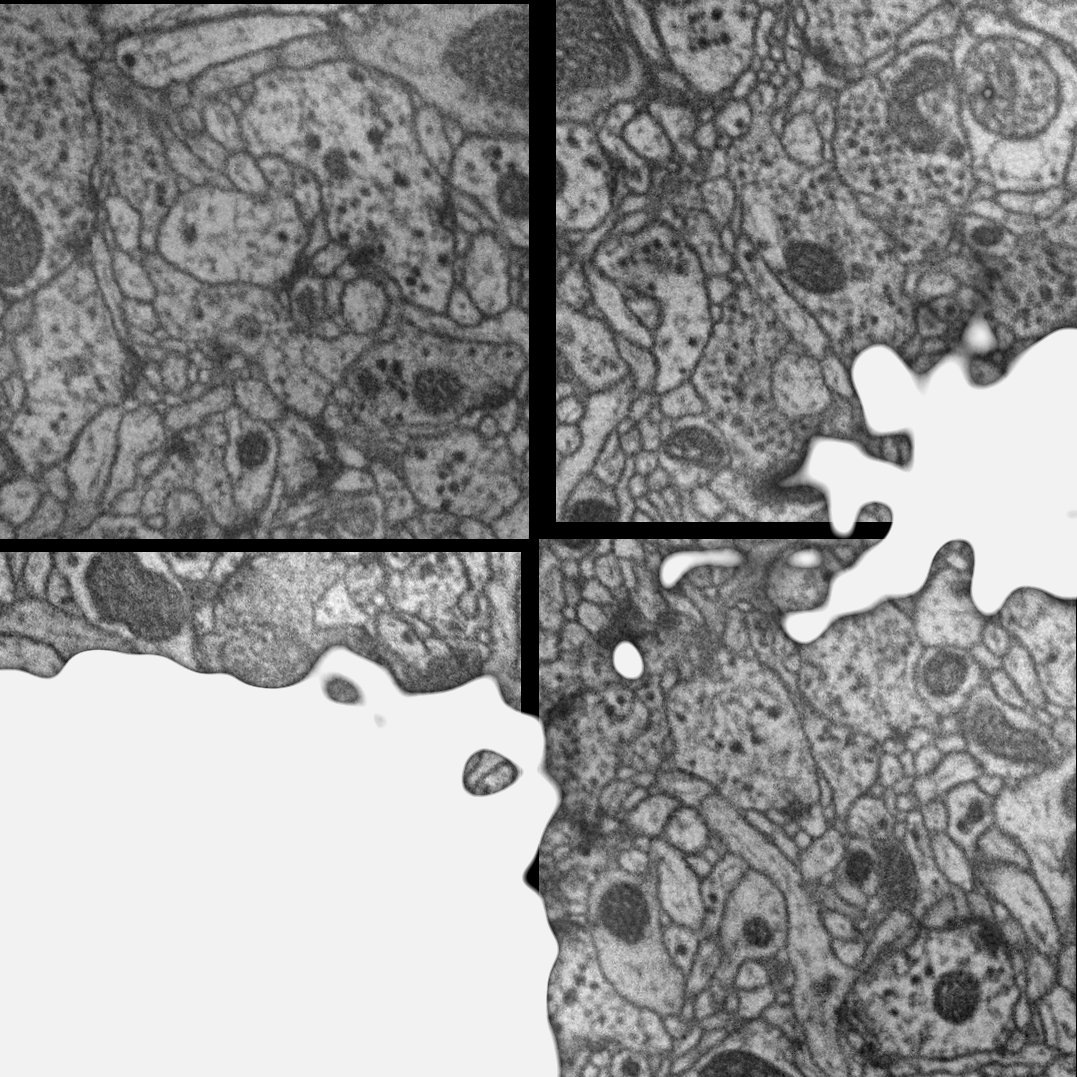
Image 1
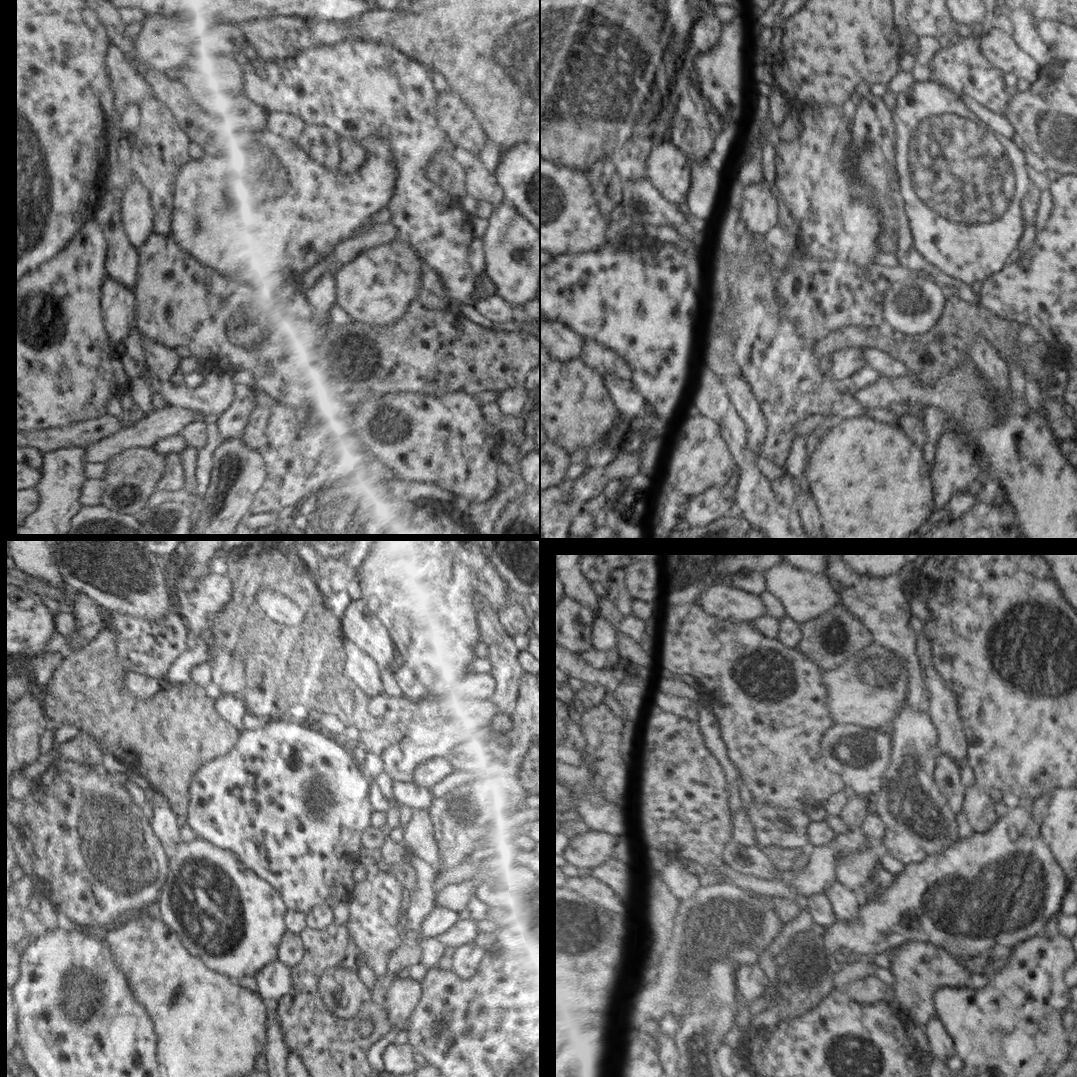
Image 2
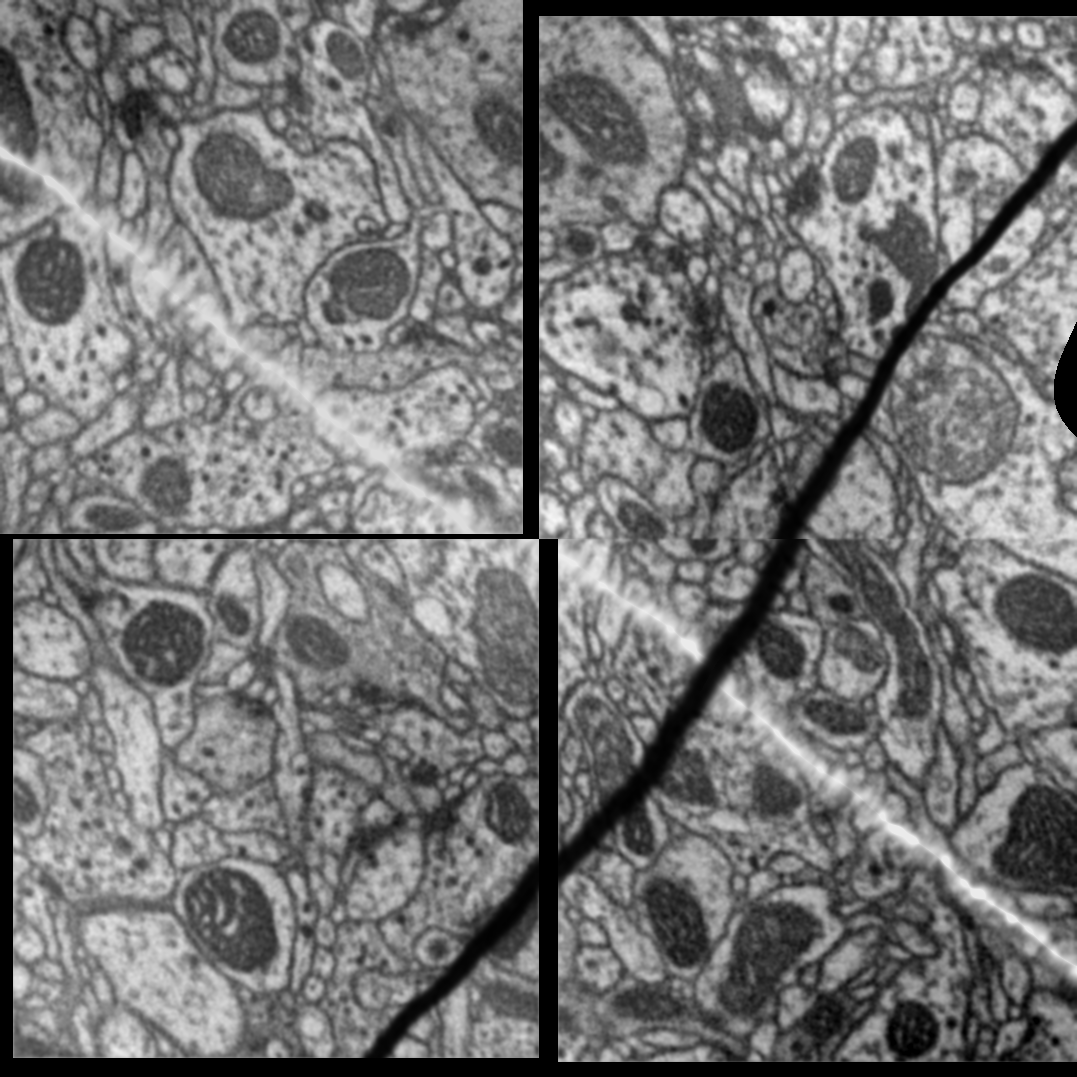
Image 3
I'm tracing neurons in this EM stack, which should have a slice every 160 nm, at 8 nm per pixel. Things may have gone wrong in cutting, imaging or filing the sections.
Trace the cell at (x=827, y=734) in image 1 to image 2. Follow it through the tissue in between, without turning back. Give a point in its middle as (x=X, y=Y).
(x=778, y=827)

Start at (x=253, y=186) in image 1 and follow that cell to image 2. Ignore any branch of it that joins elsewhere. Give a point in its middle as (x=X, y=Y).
(x=242, y=117)

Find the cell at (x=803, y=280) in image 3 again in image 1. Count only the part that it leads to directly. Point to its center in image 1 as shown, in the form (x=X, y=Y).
(x=801, y=139)

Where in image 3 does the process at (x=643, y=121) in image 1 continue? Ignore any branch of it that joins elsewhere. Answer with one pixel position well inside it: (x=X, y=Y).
(x=683, y=213)

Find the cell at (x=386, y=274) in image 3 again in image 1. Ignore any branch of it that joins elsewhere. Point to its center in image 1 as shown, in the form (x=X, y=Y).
(x=365, y=308)

